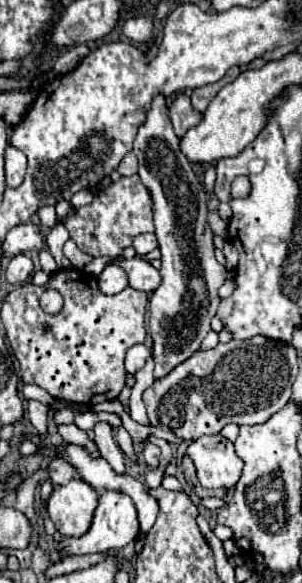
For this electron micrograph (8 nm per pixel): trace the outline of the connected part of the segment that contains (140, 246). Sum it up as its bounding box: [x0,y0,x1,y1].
[134,234,158,256]

